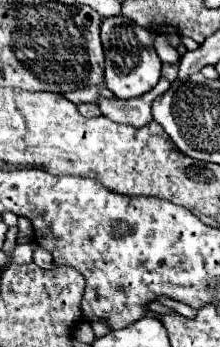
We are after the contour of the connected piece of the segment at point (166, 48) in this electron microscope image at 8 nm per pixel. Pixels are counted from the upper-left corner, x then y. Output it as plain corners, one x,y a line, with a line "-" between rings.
154,34
152,38
154,38
154,50
156,50
156,54
160,56
162,62
172,64
172,62
176,62
180,58
180,54
170,46
170,42
166,40
164,34

